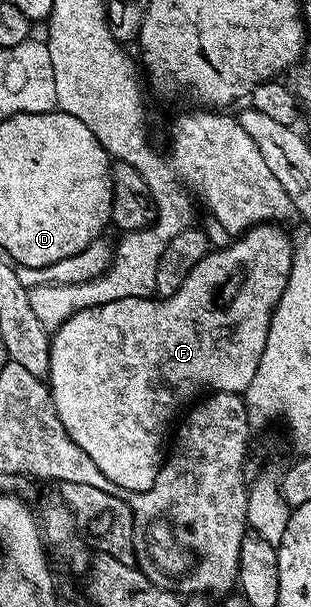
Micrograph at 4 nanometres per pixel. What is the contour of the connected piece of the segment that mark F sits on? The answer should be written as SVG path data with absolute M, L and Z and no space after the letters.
M278 223L259 224L250 228L238 238L232 239L229 247L214 249L208 252L205 258L201 258L201 262L197 262L197 266L193 266L190 274L183 279L183 285L173 295L162 298L145 296L121 298L117 302L105 302L101 306L86 308L73 314L73 318L66 320L51 336L49 374L45 380L51 389L57 418L61 418L61 426L65 426L69 438L73 438L73 442L77 442L77 446L81 446L81 450L85 450L85 454L91 459L91 464L97 466L97 470L101 470L101 474L105 474L105 478L109 478L109 482L113 482L124 493L144 492L153 486L153 482L157 482L157 474L159 469L163 467L165 449L168 447L173 425L188 405L198 401L204 394L212 392L246 393L249 382L253 382L253 376L257 374L257 366L261 366L261 356L265 354L271 316L274 315L275 307L279 305L279 299L289 282L291 267L295 258L293 240L291 244L285 229L287 228Z

